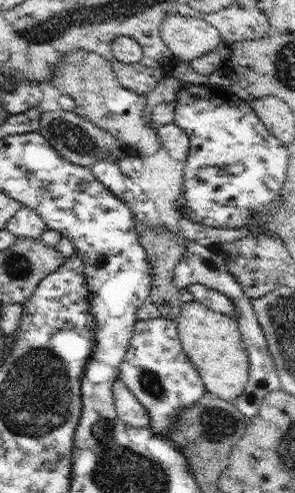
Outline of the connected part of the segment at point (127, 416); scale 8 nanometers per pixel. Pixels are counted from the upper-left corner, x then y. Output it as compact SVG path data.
M119 378L113 384L113 399L117 418L123 426L136 429L148 428L151 422L149 412Z

